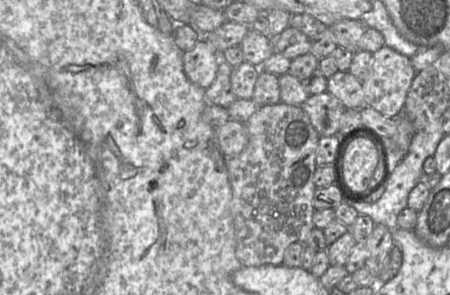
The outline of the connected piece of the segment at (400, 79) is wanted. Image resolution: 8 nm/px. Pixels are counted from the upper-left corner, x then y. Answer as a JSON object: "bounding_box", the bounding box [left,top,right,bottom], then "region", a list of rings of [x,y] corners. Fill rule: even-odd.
{"bounding_box":[362,45,416,118],"region":[[[384,45],[373,53],[370,71],[366,80],[362,81],[365,105],[387,117],[395,118],[404,109],[406,96],[416,73],[406,56]]]}

